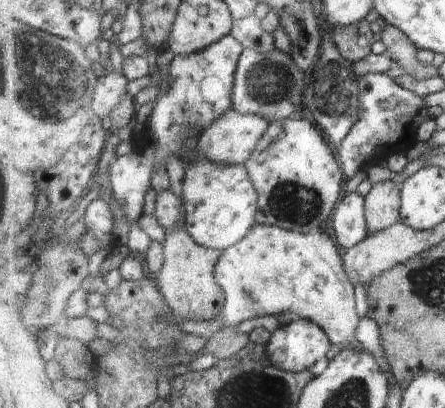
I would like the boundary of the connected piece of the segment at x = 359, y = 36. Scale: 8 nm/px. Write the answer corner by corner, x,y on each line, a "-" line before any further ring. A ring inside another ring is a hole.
363,18
363,21
359,21
355,26
337,27
333,40
339,46
342,54
355,63
371,54
363,38
368,32
371,33
370,23

